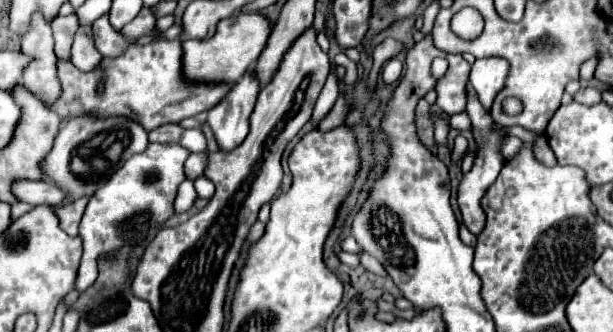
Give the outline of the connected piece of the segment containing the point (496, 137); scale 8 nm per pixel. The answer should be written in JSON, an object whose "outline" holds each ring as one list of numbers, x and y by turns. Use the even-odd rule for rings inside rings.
{"outline":[[468,86,468,108,466,108,468,116,472,118,472,132,474,132,474,142,476,142,476,158,474,158,474,166,468,174,462,176,462,182,460,182,460,188,458,188,458,204,460,204,460,212,462,212,462,220,464,224,468,226,468,230,472,234,480,234,482,228,484,228,484,222,486,222,486,216,480,208,480,200,484,196,484,192,488,190,488,186,496,180,496,176,500,174,500,168,504,166,504,156,500,154,500,146,506,138,506,130,504,128,494,128,494,122,490,118,490,112,486,112,482,108,482,104,478,102,476,98,476,92,472,86]]}

